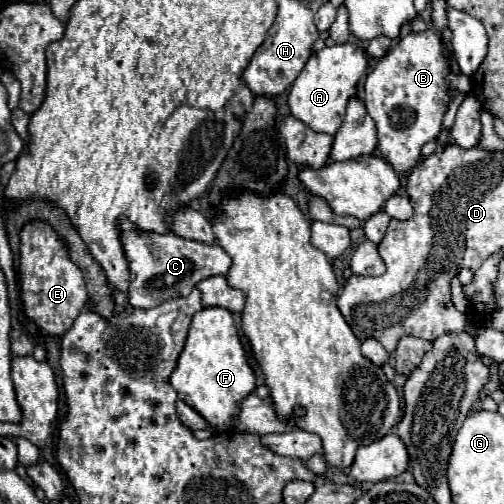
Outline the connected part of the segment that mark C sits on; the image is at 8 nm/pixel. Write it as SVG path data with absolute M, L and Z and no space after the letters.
M120 220L122 230L122 246L126 252L126 258L130 262L130 288L128 298L134 308L154 308L170 298L188 296L192 288L210 276L226 274L232 266L232 258L220 248L218 244L200 244L194 240L184 240L176 236L174 232L168 234L150 234L150 232L138 232L132 222Z

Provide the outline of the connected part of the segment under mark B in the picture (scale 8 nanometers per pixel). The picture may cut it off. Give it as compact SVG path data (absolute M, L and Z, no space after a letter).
M428 28L420 34L406 34L400 42L370 70L364 80L364 104L376 122L378 148L396 172L414 168L420 160L420 148L436 140L442 132L442 120L450 106L450 90L446 84L448 58L442 38Z

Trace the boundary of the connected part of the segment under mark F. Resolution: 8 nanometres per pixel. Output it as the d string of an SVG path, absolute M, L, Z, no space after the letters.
M202 308L194 314L186 346L170 376L178 398L192 406L210 426L228 430L238 414L238 402L256 388L254 370L246 360L246 352L238 338L234 314L226 308Z

